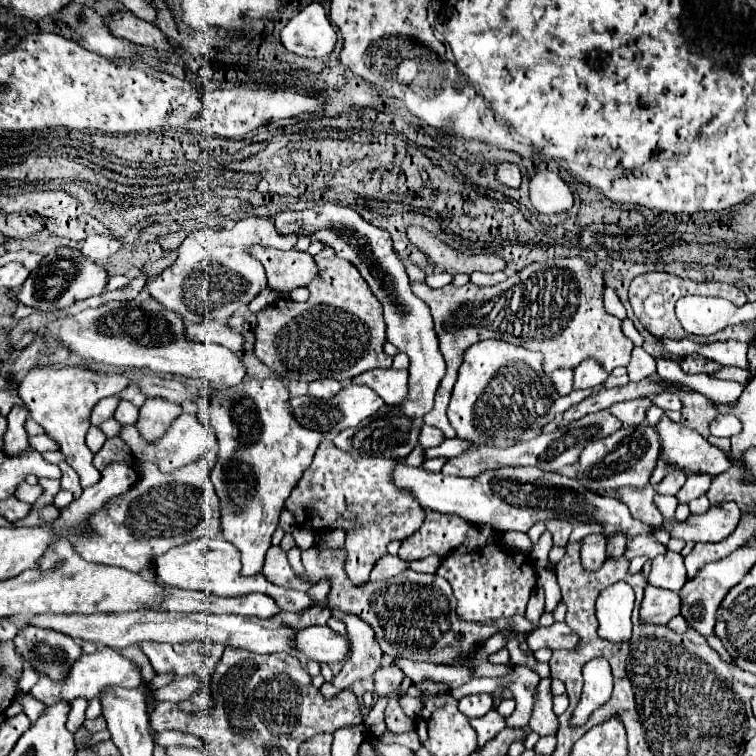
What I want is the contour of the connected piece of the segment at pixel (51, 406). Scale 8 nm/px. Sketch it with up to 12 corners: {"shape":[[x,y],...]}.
{"shape":[[32,368],[18,384],[82,488],[100,480],[84,442],[90,412],[128,378]]}

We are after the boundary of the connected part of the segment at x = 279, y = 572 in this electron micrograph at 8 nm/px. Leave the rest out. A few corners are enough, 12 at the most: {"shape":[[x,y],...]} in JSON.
{"shape":[[280,546],[266,554],[264,578],[274,586],[308,591],[313,585],[292,572]]}

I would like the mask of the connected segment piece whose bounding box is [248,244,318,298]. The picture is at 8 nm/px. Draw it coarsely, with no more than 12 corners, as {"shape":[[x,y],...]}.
{"shape":[[254,244],[248,254],[262,262],[268,288],[290,298],[318,274],[308,252]]}

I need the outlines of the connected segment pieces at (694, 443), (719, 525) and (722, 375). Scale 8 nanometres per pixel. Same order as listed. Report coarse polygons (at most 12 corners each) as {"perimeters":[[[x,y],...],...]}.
{"perimeters":[[[663,416],[654,428],[672,470],[720,474],[732,462],[706,438]],[[734,502],[712,506],[686,522],[666,520],[672,538],[720,542],[736,530]],[[722,366],[714,378],[748,384],[750,372]]]}

